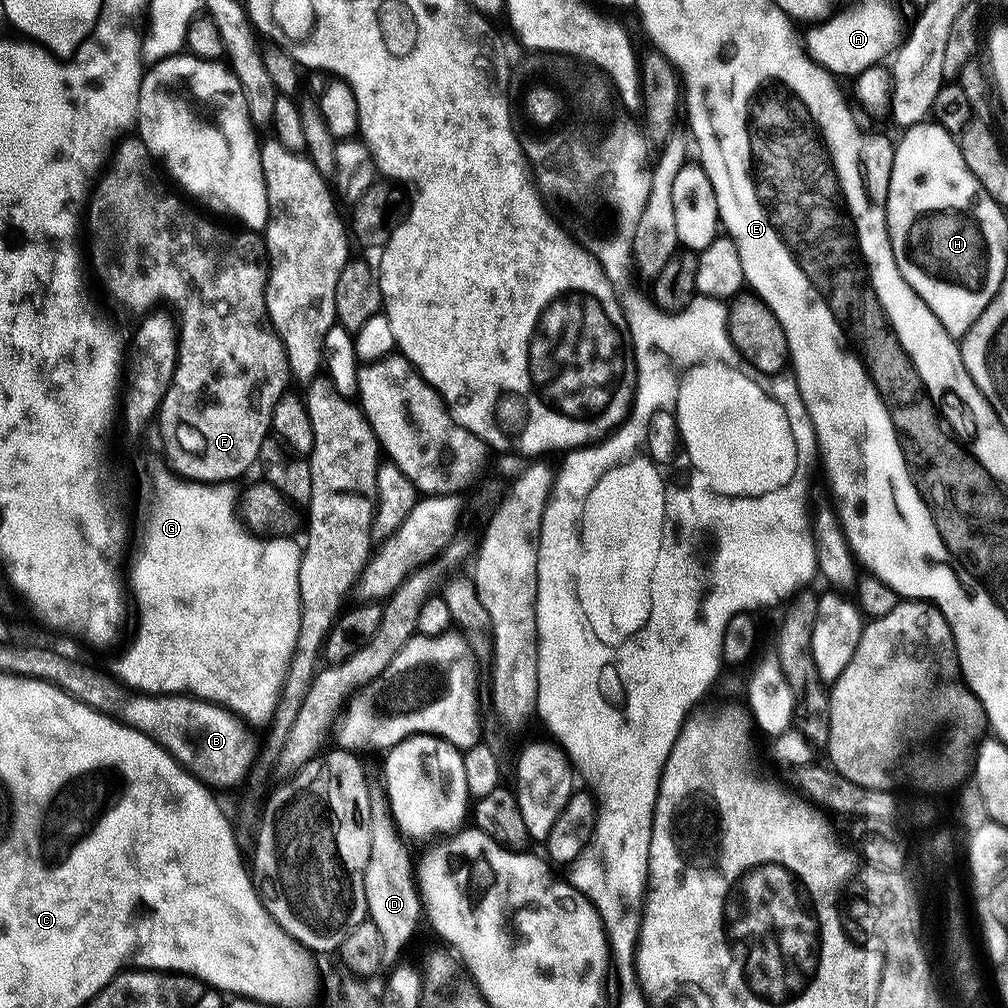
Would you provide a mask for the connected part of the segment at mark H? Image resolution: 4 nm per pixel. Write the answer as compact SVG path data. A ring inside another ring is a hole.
M925 122L905 128L899 135L900 141L897 139L894 144L896 153L890 170L890 186L886 202L886 222L888 223L888 237L894 250L894 262L898 262L898 270L902 274L902 278L910 285L912 292L918 294L918 298L922 298L922 302L932 311L934 318L938 318L938 322L946 330L946 334L953 338L962 338L970 330L970 326L974 326L978 314L982 314L982 310L986 310L986 306L994 298L998 286L1002 286L1002 278L1006 274L1006 268L1004 268L1004 216L1002 213L996 212L1000 211L996 200L990 198L984 187L978 182L978 178L974 178L970 174L970 170L960 154L960 145L949 129L943 128L935 122Z

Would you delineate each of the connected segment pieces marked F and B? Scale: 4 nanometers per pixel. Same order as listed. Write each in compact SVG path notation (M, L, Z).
M124 138L115 145L102 175L96 181L92 194L95 203L92 204L92 232L91 257L93 270L99 287L102 286L118 303L132 312L147 313L155 309L155 304L169 304L173 308L175 319L178 321L179 344L177 346L177 366L174 370L173 380L166 390L164 403L158 411L158 424L160 422L160 444L162 455L169 468L177 476L185 480L199 480L201 484L218 484L232 482L240 476L252 463L260 460L260 451L265 440L269 439L272 427L272 415L275 404L289 391L290 373L286 362L286 350L273 330L272 323L268 320L266 310L266 286L268 285L268 248L264 245L264 237L259 232L239 230L231 232L228 228L219 228L207 220L207 215L199 216L192 208L187 208L170 189L164 185L165 177L158 171L153 156L148 153L148 148L138 138Z
M189 694L183 695L143 695L134 698L121 706L119 715L125 724L145 732L151 740L161 744L169 754L178 761L183 768L188 769L192 775L197 776L209 786L216 784L236 784L245 779L248 769L257 753L257 747L248 740L248 731L241 719L228 709L212 704L210 701L196 699Z

